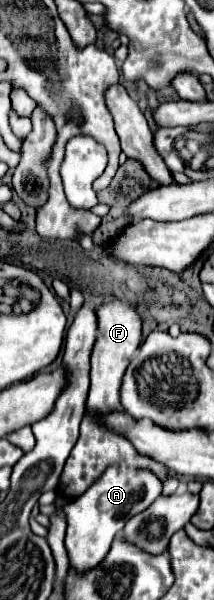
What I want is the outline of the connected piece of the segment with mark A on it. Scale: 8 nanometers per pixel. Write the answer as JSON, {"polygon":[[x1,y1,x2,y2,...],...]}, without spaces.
{"polygon":[[108,467,80,499,74,499,64,507,66,519,68,519,68,531,66,531,66,549,70,557,70,567,74,567,78,573,88,571,90,567,96,567,106,553,110,551,110,543,118,531,124,529,124,523,148,509,152,501,162,493,162,481,148,469,140,467]]}

